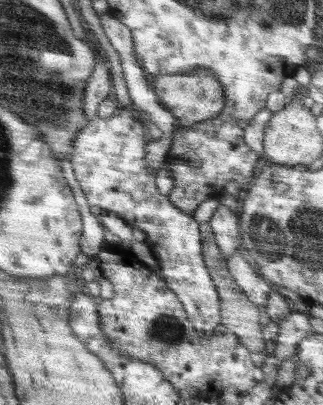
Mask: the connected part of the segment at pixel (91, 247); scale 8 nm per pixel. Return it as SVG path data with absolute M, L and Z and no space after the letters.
M68 158L62 160L62 170L64 170L64 176L66 176L70 188L72 188L74 198L76 198L76 204L78 204L78 208L80 208L81 221L83 224L81 252L86 254L88 258L90 258L90 255L97 256L97 254L102 251L102 246L106 242L106 228L101 224L100 217L94 216L90 213L91 204L87 201L82 187L78 186L78 180L74 178L72 164L68 162Z

